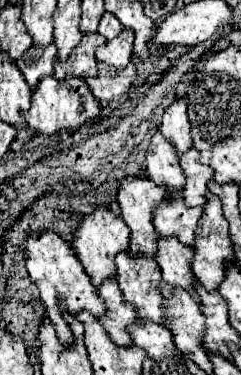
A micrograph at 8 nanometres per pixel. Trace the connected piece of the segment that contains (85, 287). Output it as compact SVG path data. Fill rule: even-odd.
M47 230L47 232L33 232L27 236L27 240L25 240L25 268L29 272L29 278L39 288L41 300L47 306L47 316L49 316L51 324L55 326L59 340L65 346L73 346L73 334L61 316L61 304L69 314L77 314L81 310L87 310L97 318L105 314L105 304L103 304L97 288L93 288L87 272L79 264L73 248L55 232Z

